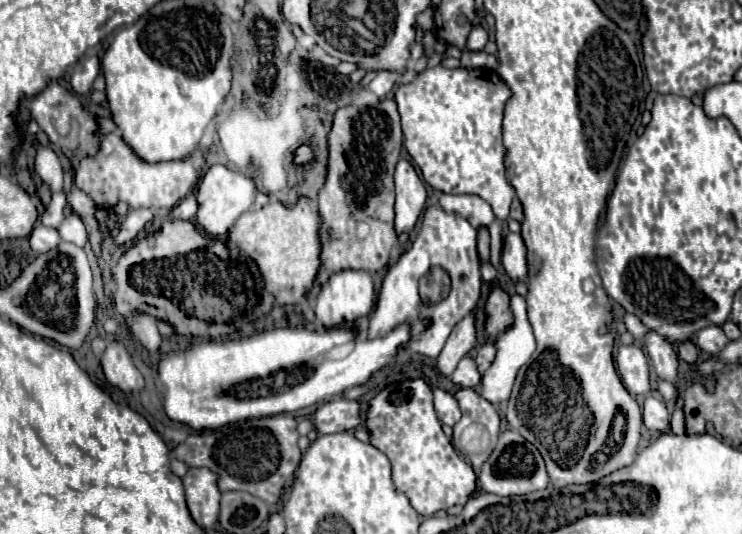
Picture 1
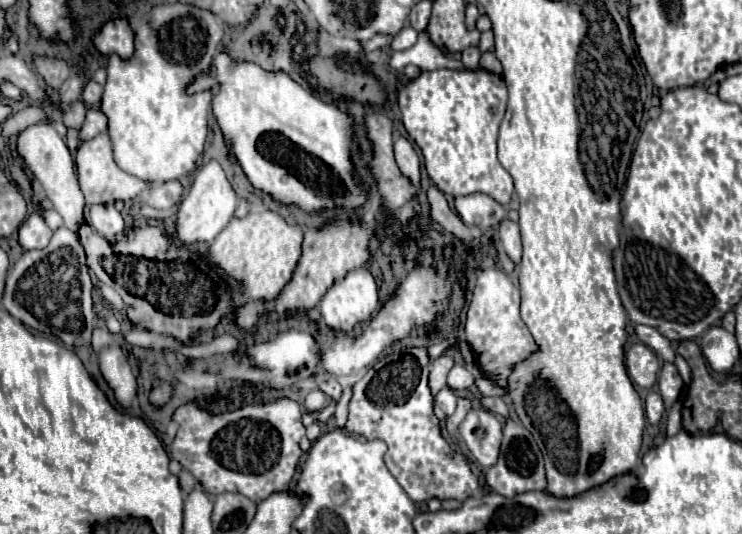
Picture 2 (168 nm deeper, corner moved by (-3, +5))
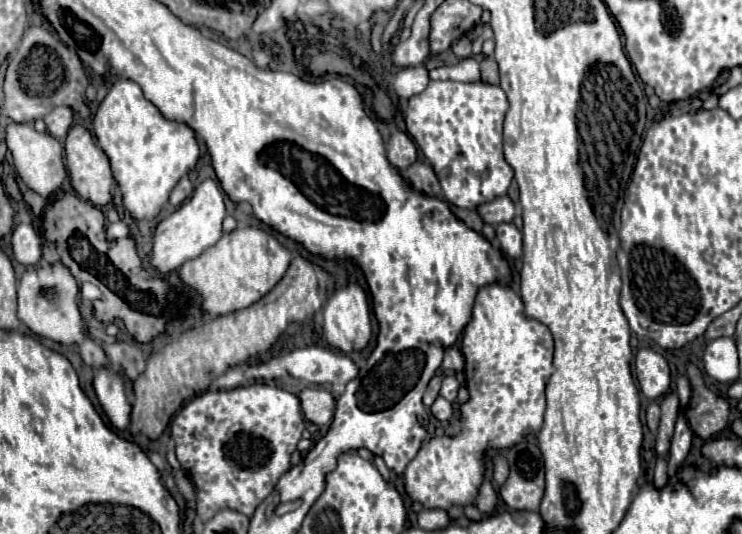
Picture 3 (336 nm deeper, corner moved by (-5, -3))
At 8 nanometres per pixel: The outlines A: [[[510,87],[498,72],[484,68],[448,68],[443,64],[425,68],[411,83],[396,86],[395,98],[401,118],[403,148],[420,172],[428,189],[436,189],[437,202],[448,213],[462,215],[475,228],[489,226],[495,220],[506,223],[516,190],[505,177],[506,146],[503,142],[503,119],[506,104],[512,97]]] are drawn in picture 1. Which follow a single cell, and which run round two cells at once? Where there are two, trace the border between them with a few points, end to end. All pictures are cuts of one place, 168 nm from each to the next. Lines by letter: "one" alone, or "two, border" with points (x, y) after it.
A: two, border (437, 193), (478, 194), (491, 206), (496, 219)

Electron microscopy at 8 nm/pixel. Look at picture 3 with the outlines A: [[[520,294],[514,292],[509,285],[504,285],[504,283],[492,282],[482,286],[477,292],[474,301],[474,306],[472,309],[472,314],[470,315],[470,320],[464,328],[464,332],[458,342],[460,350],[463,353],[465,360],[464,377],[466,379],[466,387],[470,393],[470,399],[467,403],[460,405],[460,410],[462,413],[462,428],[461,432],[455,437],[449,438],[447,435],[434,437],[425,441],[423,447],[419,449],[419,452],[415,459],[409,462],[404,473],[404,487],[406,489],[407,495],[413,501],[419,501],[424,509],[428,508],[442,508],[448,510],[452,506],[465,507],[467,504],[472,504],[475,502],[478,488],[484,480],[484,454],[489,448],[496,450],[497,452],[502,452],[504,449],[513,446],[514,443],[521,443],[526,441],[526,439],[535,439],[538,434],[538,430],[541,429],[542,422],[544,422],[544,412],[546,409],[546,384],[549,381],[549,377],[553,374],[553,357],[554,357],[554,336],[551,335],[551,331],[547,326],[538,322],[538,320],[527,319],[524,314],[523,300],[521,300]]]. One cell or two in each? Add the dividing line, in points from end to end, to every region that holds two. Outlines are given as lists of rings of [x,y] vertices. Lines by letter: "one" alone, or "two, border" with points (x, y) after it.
A: one

